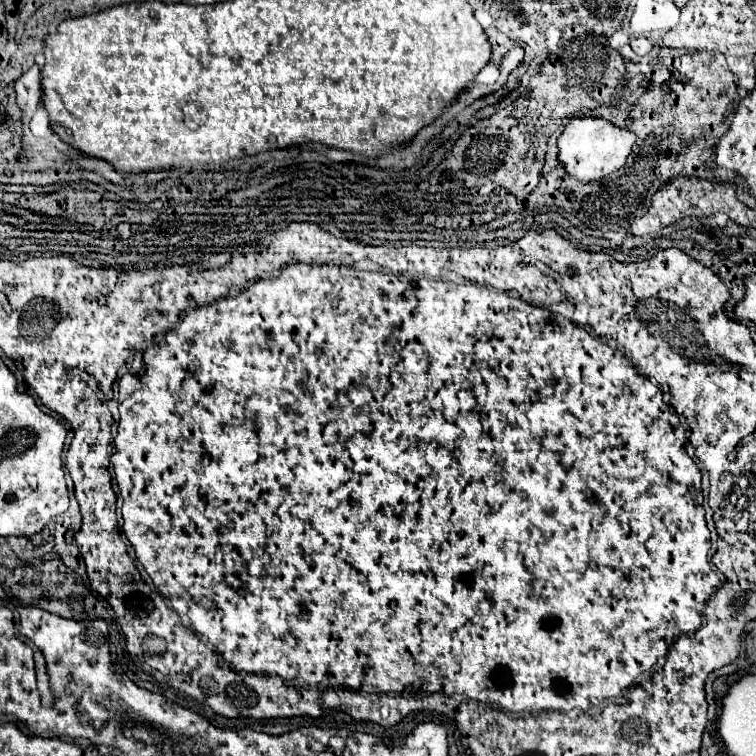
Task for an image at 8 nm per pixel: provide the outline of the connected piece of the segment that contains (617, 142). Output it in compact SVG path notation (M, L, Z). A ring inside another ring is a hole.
M591 117L573 119L557 141L559 147L557 159L561 161L569 177L581 183L591 183L621 169L631 153L633 143L635 143L635 133L631 133L629 129L619 129L605 119L591 119Z

